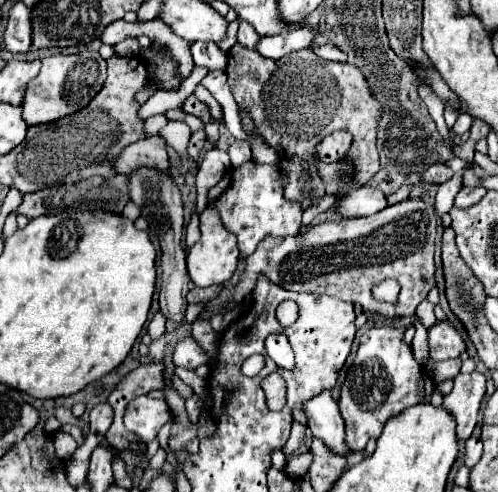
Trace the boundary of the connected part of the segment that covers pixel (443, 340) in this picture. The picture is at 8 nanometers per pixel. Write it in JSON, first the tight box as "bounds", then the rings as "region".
{"bounds":[429,322,467,360],"region":[[[437,322],[429,328],[429,354],[433,360],[449,360],[459,358],[461,352],[467,350],[467,344],[459,330],[449,322]]]}

